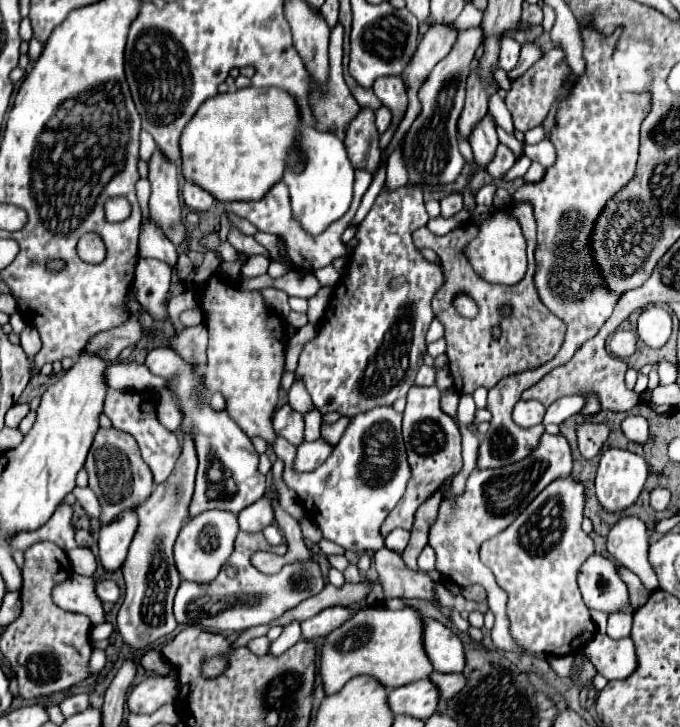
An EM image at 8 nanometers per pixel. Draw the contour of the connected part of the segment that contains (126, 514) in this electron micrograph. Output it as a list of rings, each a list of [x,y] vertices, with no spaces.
[[[131,509],[123,511],[113,523],[99,529],[97,559],[107,573],[121,569],[135,531],[137,531],[137,513]]]

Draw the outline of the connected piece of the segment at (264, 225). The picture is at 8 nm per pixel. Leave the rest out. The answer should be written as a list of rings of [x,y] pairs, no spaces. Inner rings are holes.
[[[355,171],[355,195],[353,195],[353,203],[351,203],[351,209],[341,217],[337,219],[337,223],[331,223],[321,235],[313,237],[309,233],[305,233],[305,229],[301,225],[295,223],[293,219],[293,211],[291,211],[291,201],[289,201],[289,191],[285,187],[283,181],[277,181],[263,199],[259,201],[235,201],[231,203],[231,211],[247,221],[251,221],[255,227],[259,227],[259,231],[267,231],[267,233],[273,233],[277,235],[279,239],[283,239],[285,247],[287,247],[287,255],[293,263],[295,269],[301,267],[301,271],[307,271],[307,273],[313,273],[325,265],[331,265],[333,259],[337,257],[345,257],[347,255],[347,247],[341,243],[341,235],[343,231],[347,229],[347,223],[353,219],[359,203],[361,203],[361,197],[365,195],[367,187],[371,185],[371,179],[373,175],[369,175],[369,171]]]

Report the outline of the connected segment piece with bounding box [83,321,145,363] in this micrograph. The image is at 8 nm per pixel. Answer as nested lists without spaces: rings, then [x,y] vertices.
[[[127,321],[123,323],[121,327],[117,329],[109,329],[109,331],[101,331],[97,333],[83,351],[89,351],[105,361],[117,361],[119,353],[129,347],[129,345],[135,345],[143,339],[145,331],[143,331],[143,325],[141,323],[135,323],[135,321]]]

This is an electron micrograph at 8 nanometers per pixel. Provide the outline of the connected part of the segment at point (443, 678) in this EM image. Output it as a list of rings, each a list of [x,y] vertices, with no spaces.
[[[433,671],[433,673],[429,675],[429,679],[437,685],[439,695],[441,695],[443,699],[451,699],[453,695],[457,695],[457,693],[465,687],[465,677],[463,677],[463,673],[449,673],[449,675],[445,675],[445,673]]]

